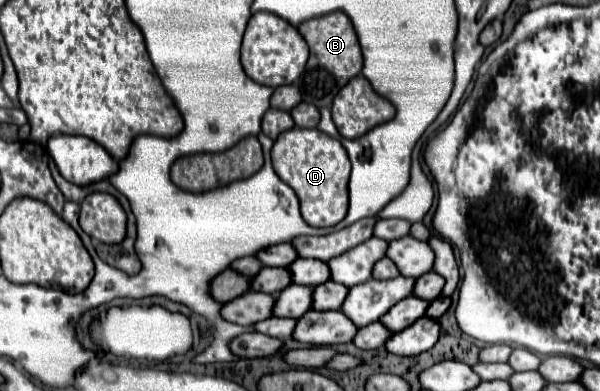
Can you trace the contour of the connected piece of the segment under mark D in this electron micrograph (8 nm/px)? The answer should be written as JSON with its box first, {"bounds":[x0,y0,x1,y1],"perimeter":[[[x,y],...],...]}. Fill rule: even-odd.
{"bounds":[271,127,351,227],"perimeter":[[[293,127],[277,137],[271,149],[271,163],[279,179],[297,193],[301,215],[311,227],[331,227],[345,217],[351,163],[345,147],[337,139],[321,133],[319,129]]]}

